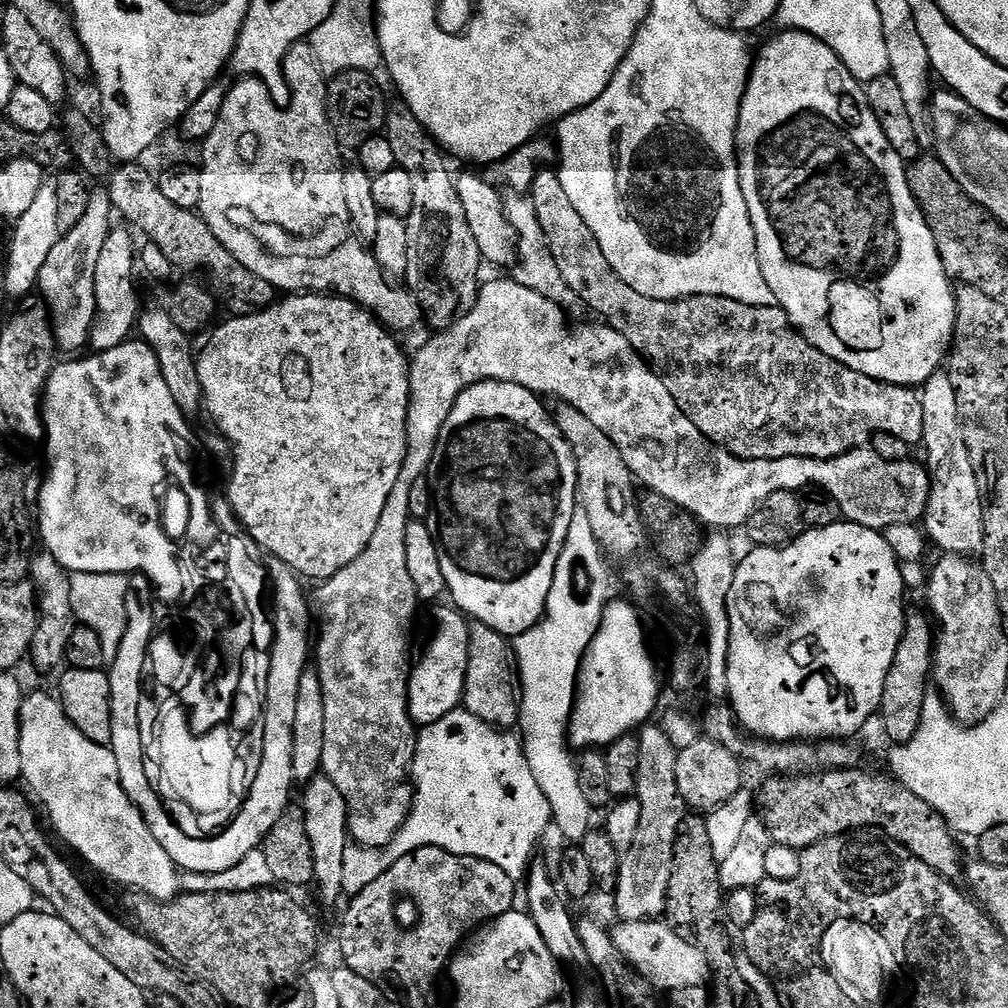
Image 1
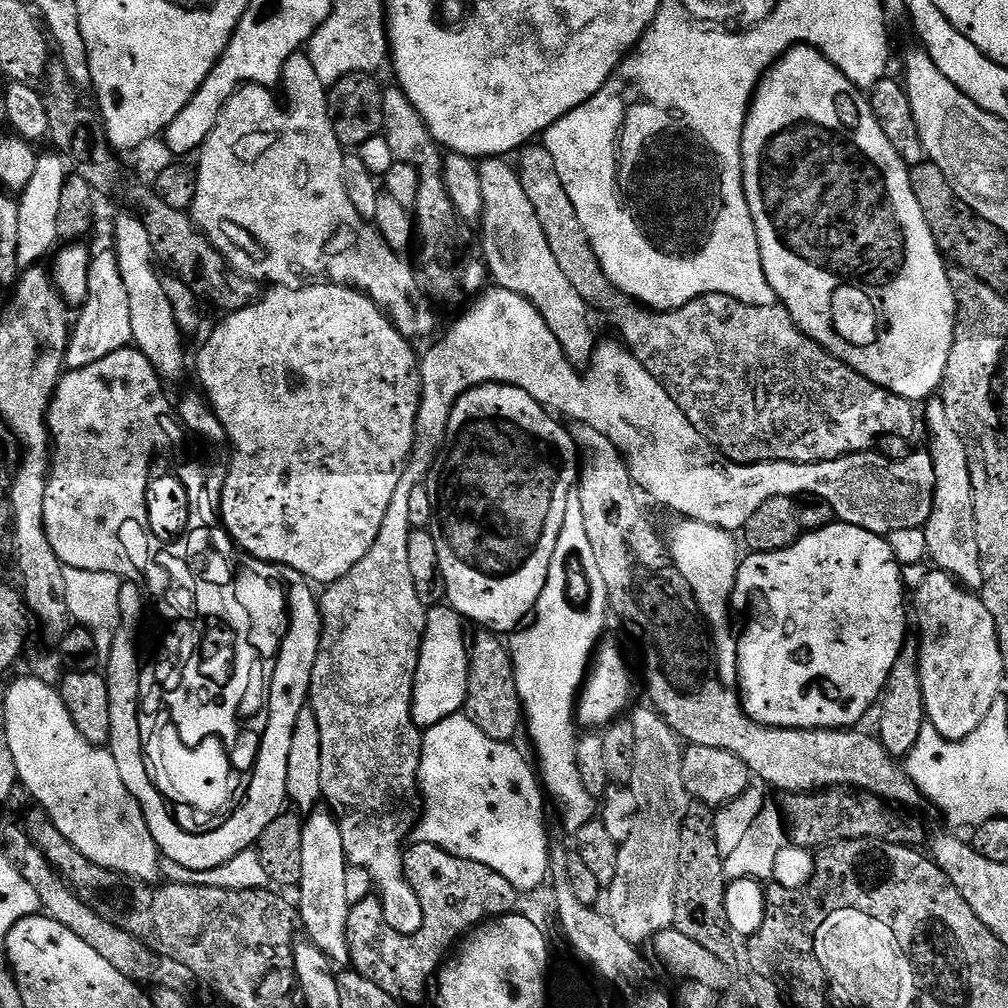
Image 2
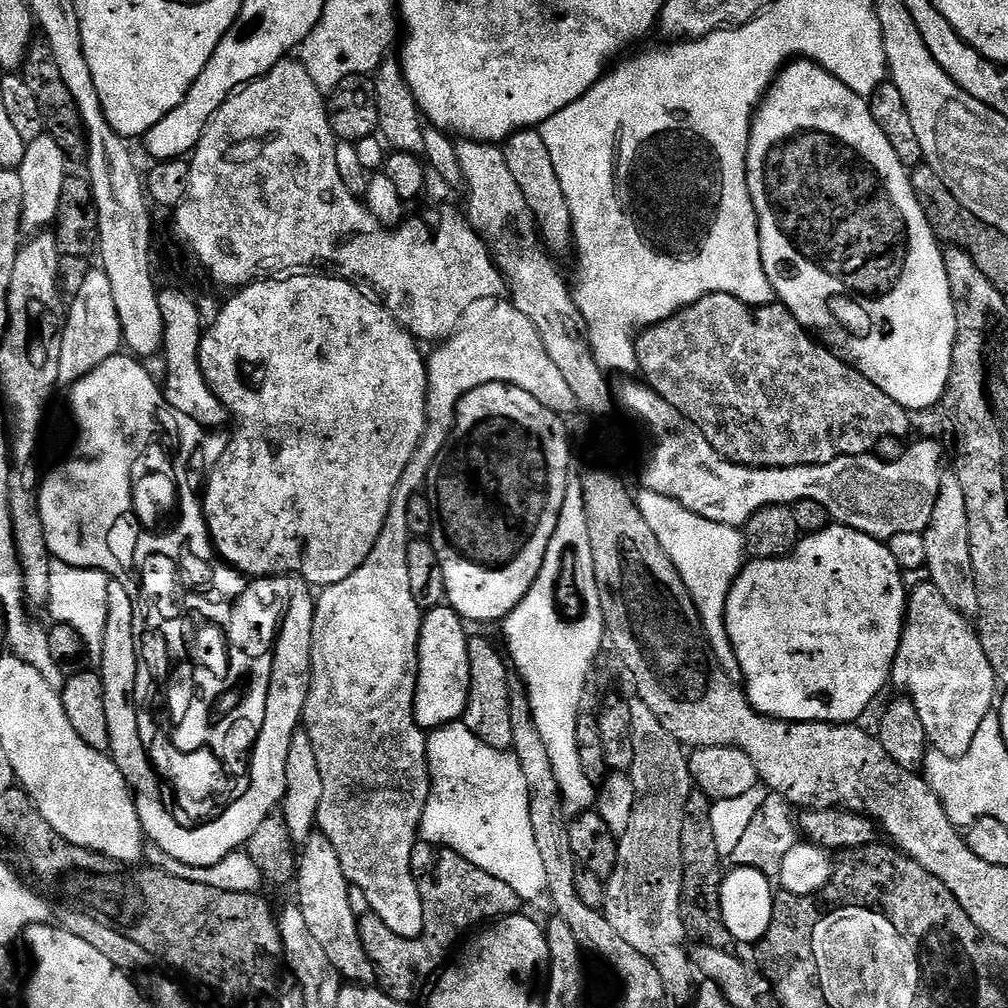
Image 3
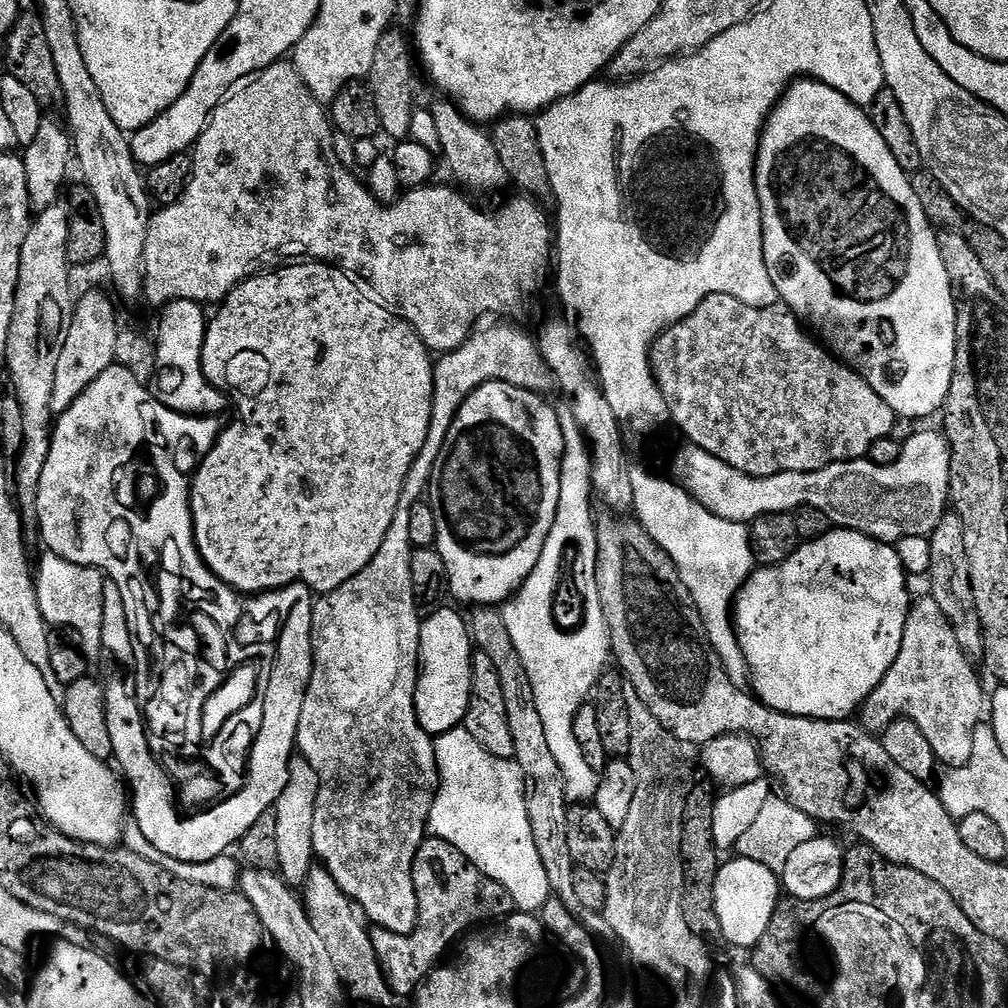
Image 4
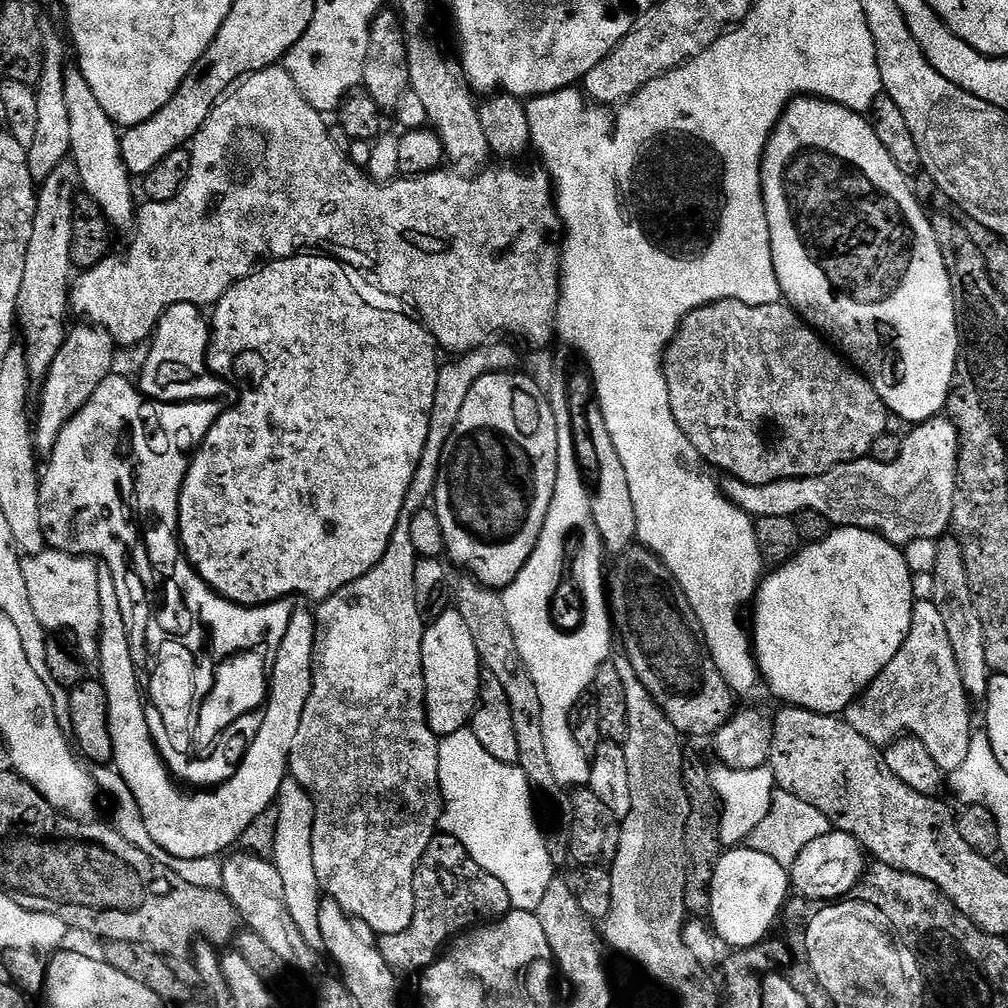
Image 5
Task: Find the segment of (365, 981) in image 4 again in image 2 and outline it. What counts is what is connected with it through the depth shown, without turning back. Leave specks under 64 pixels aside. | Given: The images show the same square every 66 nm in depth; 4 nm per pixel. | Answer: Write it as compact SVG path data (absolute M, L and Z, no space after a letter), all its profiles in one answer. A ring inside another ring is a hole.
M317 806L307 813L300 830L300 878L298 881L298 920L302 925L307 939L322 954L326 954L333 965L344 966L350 961L350 946L348 945L348 910L349 902L346 898L346 870L349 867L348 859L342 846L342 830L338 826L336 816L331 808Z

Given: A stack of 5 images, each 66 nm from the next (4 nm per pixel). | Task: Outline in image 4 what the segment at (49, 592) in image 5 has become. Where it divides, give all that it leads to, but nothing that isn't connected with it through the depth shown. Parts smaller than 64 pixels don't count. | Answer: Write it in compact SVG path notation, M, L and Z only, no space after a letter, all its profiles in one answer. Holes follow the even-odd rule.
M49 555L47 559L34 568L38 606L44 612L44 619L60 630L73 628L84 640L99 641L104 613L105 573L99 568L66 562L61 556Z

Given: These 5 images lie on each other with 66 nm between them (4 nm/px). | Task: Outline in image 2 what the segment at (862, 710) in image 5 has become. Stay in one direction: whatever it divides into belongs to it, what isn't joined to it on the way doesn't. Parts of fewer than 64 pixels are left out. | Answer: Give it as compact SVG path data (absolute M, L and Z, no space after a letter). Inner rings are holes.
M929 571L926 582L922 582L922 586L918 586L914 590L916 596L916 616L914 612L914 624L920 627L920 640L918 639L918 651L920 653L920 677L922 678L922 694L924 695L924 715L927 723L930 723L938 730L938 734L942 734L942 738L947 740L965 740L970 734L974 734L974 730L978 730L978 726L982 726L984 719L990 714L990 710L1001 699L1000 691L1004 688L1004 672L1006 665L1002 662L1002 650L1000 649L1000 639L996 633L996 623L990 614L990 610L986 610L983 599L975 591L969 590L956 583L951 576L947 576L942 571Z

